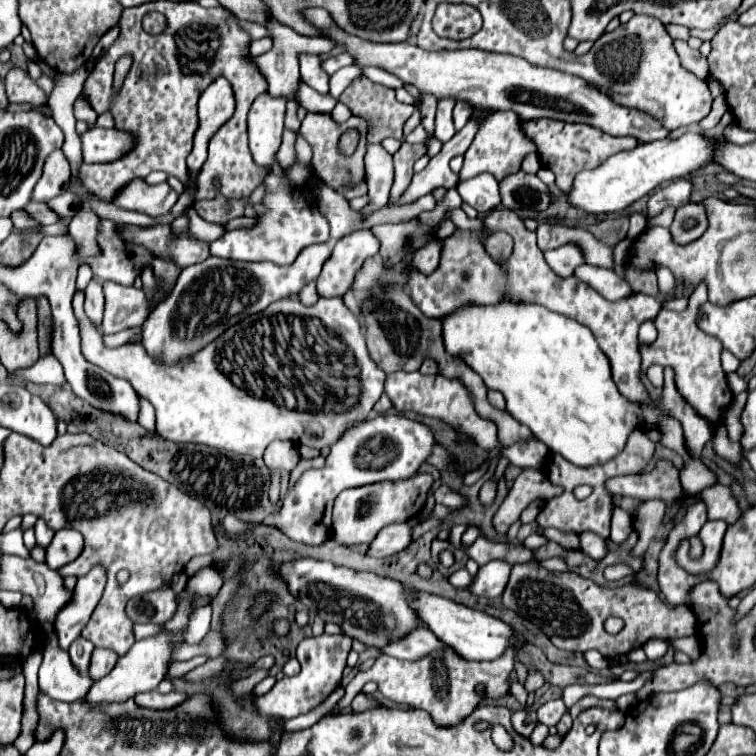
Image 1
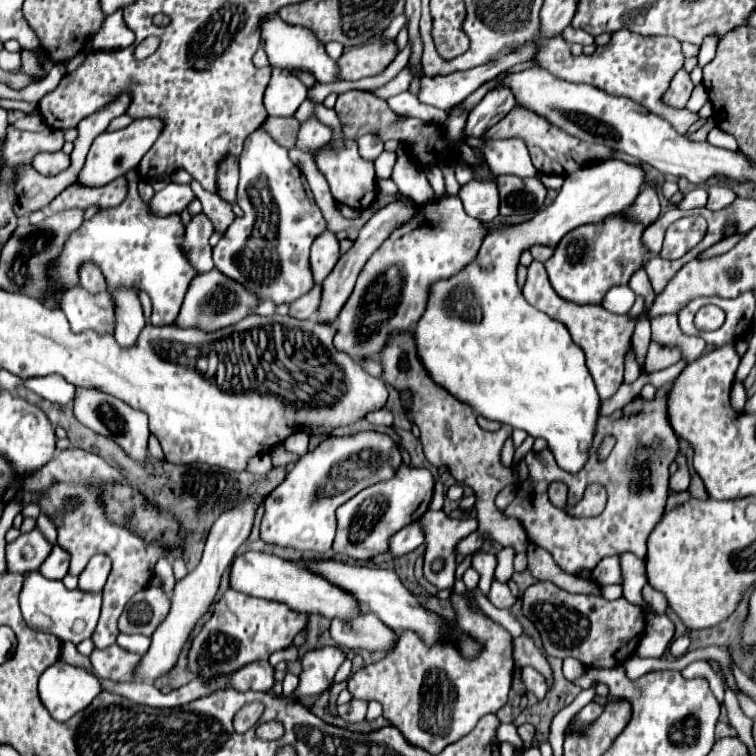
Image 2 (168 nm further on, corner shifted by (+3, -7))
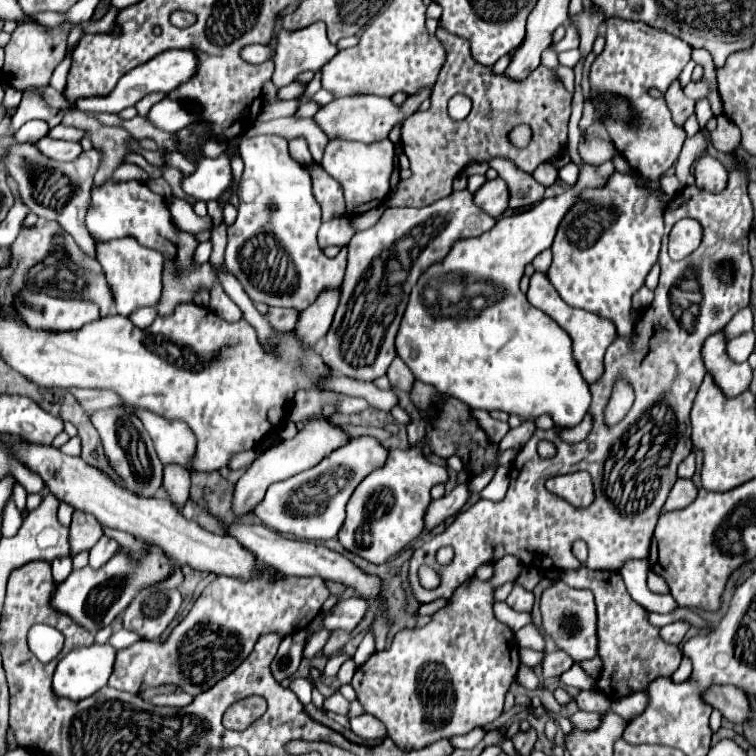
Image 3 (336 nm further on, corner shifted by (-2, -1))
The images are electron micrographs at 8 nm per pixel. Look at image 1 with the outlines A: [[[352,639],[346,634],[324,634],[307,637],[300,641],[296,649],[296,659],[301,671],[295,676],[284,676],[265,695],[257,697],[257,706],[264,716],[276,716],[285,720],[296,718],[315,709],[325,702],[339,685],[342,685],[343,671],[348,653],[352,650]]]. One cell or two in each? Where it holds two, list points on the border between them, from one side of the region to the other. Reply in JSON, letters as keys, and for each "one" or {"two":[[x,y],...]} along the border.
{"A":"one"}

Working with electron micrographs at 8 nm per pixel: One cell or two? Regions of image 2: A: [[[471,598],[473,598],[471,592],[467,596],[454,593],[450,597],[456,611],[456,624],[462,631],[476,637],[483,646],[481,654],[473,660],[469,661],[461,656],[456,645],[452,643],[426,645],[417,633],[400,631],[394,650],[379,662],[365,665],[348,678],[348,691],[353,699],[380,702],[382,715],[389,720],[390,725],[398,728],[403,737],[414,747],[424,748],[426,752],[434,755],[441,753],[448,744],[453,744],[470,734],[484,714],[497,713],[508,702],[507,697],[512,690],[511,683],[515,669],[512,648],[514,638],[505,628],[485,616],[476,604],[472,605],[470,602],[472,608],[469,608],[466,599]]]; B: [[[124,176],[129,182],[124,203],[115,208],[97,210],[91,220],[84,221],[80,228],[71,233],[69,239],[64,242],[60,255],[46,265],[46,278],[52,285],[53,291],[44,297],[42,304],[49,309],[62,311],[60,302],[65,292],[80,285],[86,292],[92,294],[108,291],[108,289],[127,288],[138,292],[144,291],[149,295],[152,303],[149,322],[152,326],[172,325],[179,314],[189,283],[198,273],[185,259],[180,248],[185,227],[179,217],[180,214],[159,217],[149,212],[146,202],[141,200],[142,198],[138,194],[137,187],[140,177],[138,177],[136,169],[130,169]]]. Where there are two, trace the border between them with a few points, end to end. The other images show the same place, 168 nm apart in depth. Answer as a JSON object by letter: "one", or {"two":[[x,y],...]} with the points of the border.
{"A":"one","B":{"two":[[80,284],[78,269],[84,263],[92,262],[100,270],[108,288]]}}

